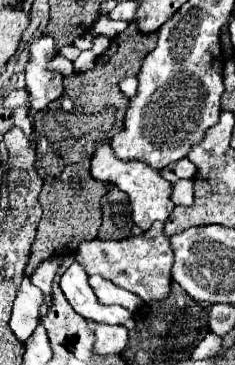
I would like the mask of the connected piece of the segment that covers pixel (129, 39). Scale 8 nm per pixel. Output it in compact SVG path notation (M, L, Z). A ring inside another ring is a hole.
M130 22L130 26L110 42L108 52L98 56L94 70L66 76L64 94L44 110L36 112L30 140L36 144L36 170L44 180L40 192L44 214L38 224L38 236L32 244L26 274L30 274L42 260L60 254L74 254L80 242L96 238L102 224L100 198L106 194L108 184L92 180L90 158L100 140L106 136L112 138L122 128L122 116L126 112L128 98L120 92L118 82L126 76L138 74L142 60L156 46L156 36L156 32L142 34L136 24Z

